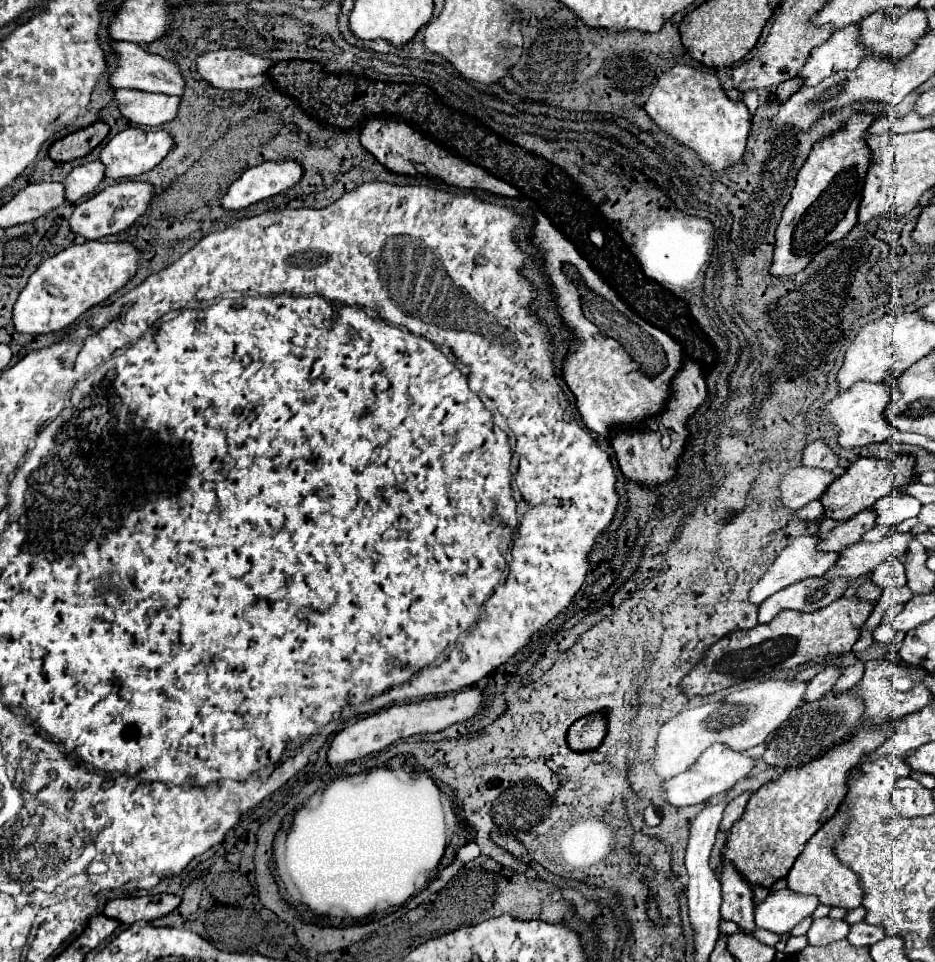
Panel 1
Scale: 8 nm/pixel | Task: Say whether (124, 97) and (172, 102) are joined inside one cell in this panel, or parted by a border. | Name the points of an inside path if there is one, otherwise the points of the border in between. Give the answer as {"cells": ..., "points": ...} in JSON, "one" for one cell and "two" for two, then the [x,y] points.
{"cells":"one","points":[[169,107]]}

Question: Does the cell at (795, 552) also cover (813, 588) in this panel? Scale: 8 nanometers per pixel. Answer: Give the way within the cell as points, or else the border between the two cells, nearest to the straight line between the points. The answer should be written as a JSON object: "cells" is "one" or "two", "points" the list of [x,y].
{"cells":"two","points":[[758,606],[768,599],[770,595],[784,590],[786,587],[804,581],[804,579],[821,577]]}

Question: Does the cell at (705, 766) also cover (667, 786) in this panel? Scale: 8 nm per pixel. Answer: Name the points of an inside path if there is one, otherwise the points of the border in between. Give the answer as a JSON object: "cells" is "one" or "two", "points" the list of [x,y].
{"cells":"one","points":[[688,782]]}

